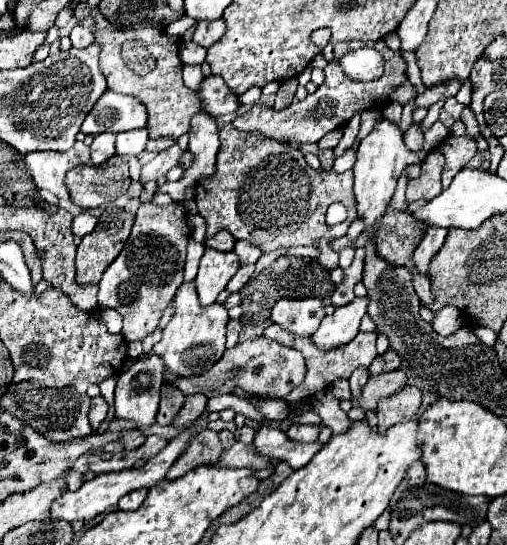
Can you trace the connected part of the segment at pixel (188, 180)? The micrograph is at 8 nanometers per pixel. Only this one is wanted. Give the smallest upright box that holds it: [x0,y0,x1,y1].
[155,110,219,202]

